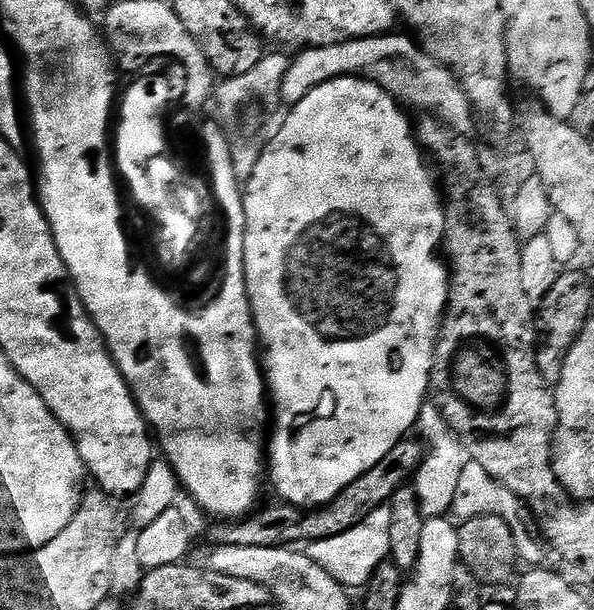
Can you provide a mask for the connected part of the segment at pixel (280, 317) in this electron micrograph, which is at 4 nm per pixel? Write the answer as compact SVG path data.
M336 78L327 84L319 84L319 88L307 92L307 96L284 115L279 129L270 137L274 138L264 143L259 164L255 164L255 172L251 172L251 180L243 186L245 283L253 309L253 322L257 325L259 346L263 351L263 373L273 413L271 437L267 442L267 474L273 477L276 497L293 506L320 508L335 500L347 484L375 468L395 444L403 441L408 435L405 433L416 427L421 407L427 402L433 355L445 308L449 305L450 271L439 253L445 237L445 203L438 179L404 113L406 111L396 98L362 78Z

